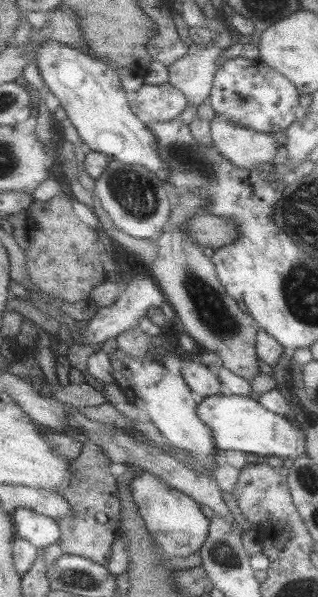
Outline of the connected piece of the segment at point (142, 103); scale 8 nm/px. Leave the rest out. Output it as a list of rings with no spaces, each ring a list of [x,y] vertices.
[[[172,83],[144,84],[132,97],[131,102],[138,105],[138,110],[148,114],[152,121],[169,121],[179,117],[189,105],[189,98]]]

